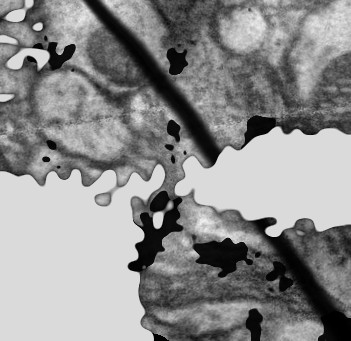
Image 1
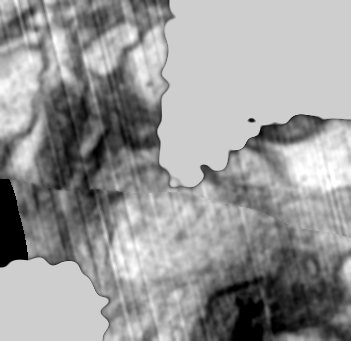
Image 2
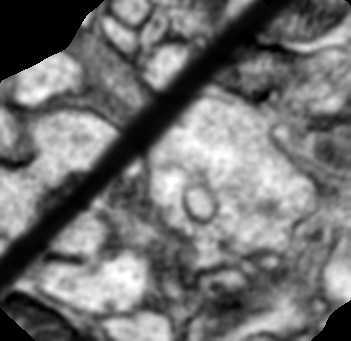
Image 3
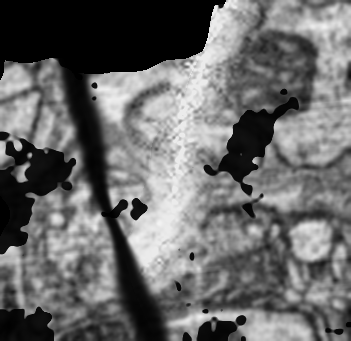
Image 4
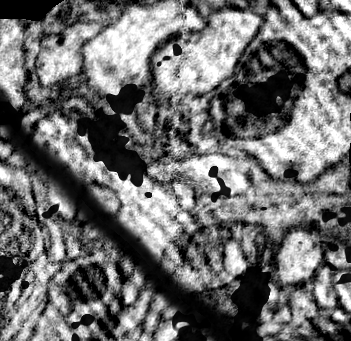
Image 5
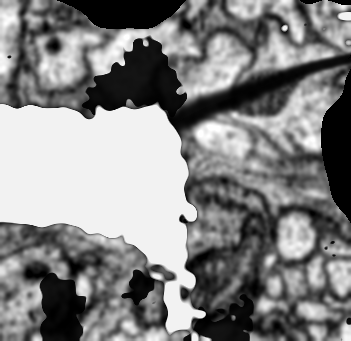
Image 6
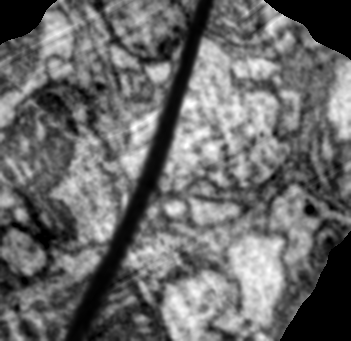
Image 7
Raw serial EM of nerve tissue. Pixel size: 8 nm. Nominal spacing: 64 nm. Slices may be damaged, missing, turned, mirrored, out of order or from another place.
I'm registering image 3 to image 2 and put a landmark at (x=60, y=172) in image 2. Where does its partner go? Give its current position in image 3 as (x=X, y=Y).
(x=268, y=279)

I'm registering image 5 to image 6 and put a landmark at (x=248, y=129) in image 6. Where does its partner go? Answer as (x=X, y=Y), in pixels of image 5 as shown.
(x=253, y=156)

